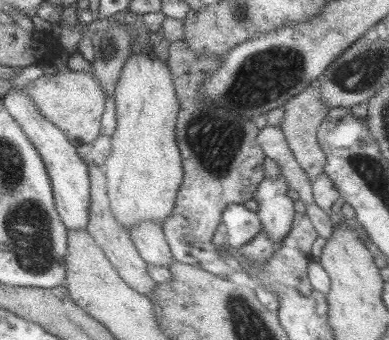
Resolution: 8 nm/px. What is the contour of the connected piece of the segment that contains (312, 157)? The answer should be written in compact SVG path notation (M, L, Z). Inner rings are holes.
M313 80L313 83L305 88L305 91L295 95L293 99L289 99L285 103L284 109L285 117L283 117L280 129L285 135L289 144L289 150L293 152L295 160L299 162L299 166L306 173L309 181L313 182L324 173L327 166L325 153L321 150L320 143L318 142L318 130L331 109L321 99L321 83L319 80Z

